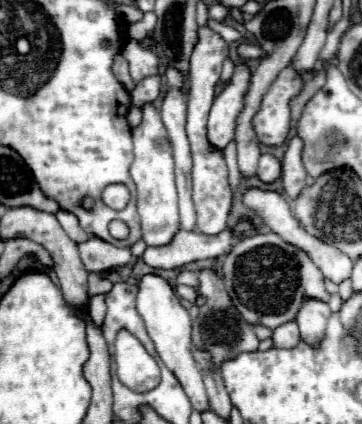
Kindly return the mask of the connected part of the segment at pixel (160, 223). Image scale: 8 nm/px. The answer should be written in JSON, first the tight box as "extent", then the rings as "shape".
{"extent":[130,104,180,246],"shape":[[[154,104],[142,106],[142,122],[132,128],[134,140],[134,162],[130,166],[130,176],[138,188],[138,214],[142,224],[142,240],[146,246],[164,246],[180,230],[178,222],[178,196],[174,184],[174,158],[166,128],[160,118],[160,110]]]}

